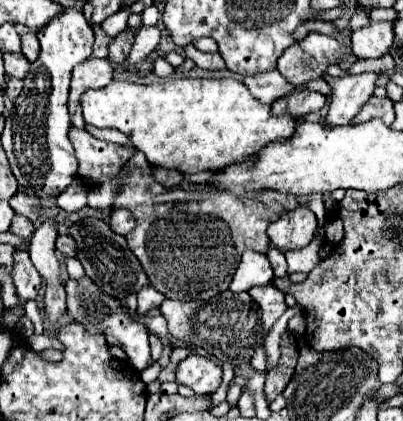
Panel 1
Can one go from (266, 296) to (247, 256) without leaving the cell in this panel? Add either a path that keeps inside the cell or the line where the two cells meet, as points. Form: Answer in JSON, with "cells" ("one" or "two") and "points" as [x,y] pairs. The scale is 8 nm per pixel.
{"cells":"two","points":[[248,292],[252,287],[268,285],[268,283],[272,282]]}

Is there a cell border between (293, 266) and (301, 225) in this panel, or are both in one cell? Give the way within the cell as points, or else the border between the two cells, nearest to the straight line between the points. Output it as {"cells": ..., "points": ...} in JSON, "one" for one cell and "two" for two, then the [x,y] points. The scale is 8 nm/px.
{"cells":"two","points":[[285,254],[288,251],[303,249],[304,247],[306,247],[306,245],[309,245],[314,240],[315,236],[319,234]]}

